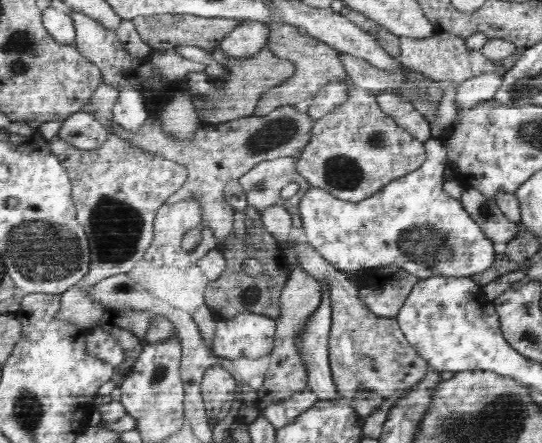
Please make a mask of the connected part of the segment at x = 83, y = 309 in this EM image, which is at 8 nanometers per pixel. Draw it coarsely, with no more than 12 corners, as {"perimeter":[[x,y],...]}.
{"perimeter":[[120,92],[91,96],[95,150],[48,141],[72,184],[89,272],[57,317],[91,329],[89,288],[145,258],[185,166],[113,133]]}

